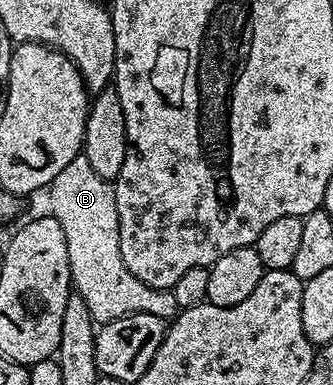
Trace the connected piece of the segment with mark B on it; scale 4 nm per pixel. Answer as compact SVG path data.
M83 153L74 157L58 177L49 183L46 188L46 196L50 206L50 214L56 218L58 225L62 225L62 233L66 233L66 253L70 257L70 269L72 270L72 286L75 294L86 301L86 309L90 309L93 320L103 325L114 321L118 317L126 317L134 313L154 313L154 317L162 317L165 321L176 318L178 308L171 291L156 291L150 285L142 285L130 269L126 269L126 261L122 261L122 249L120 248L120 234L118 233L118 205L116 204L116 189L109 180L98 177L86 161Z

